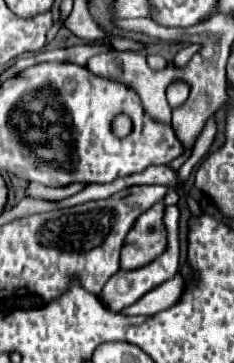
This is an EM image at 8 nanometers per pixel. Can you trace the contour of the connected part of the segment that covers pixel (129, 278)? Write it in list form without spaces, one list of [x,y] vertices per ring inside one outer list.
[[[175,205],[165,207],[165,215],[163,215],[163,223],[167,229],[167,249],[149,265],[141,267],[141,269],[133,269],[133,271],[119,271],[119,275],[111,277],[111,281],[107,281],[107,285],[101,291],[101,301],[111,309],[111,311],[121,311],[129,305],[133,305],[137,299],[141,299],[147,291],[155,289],[157,285],[161,285],[163,281],[171,279],[177,271],[179,271],[179,209]]]

